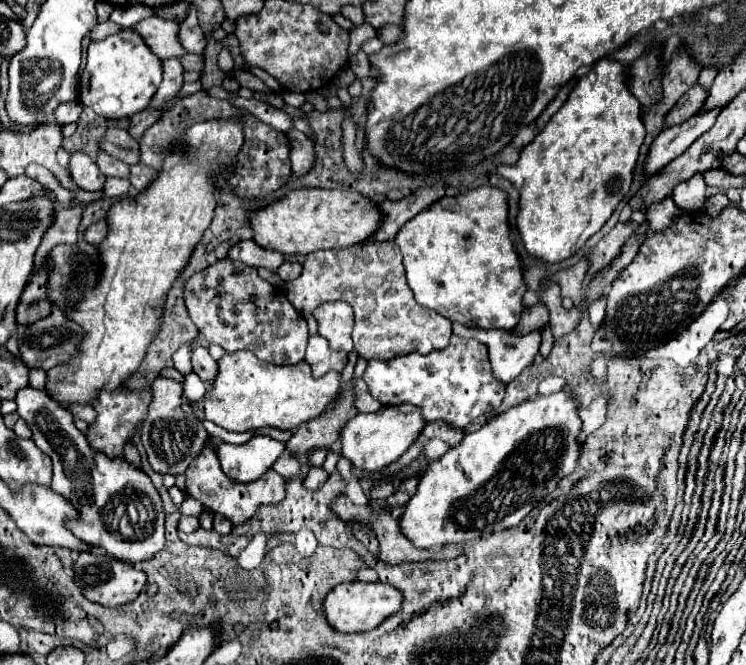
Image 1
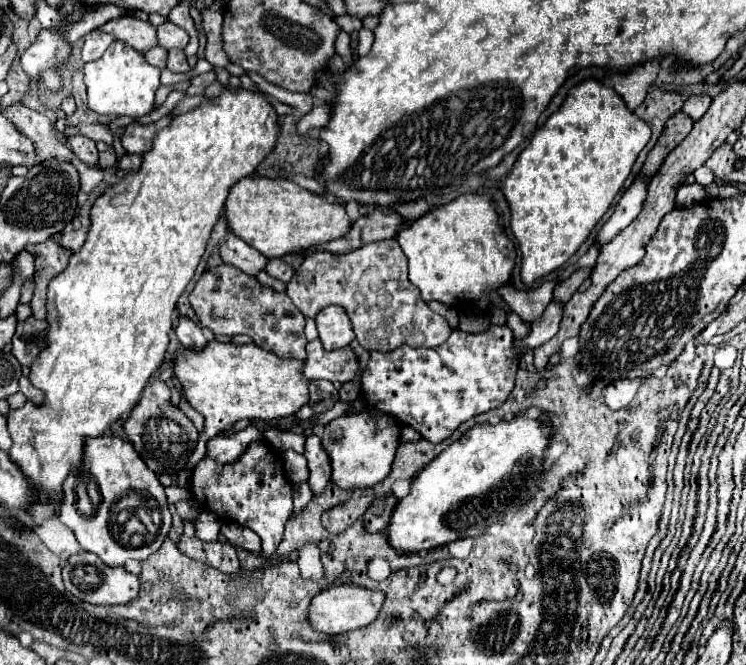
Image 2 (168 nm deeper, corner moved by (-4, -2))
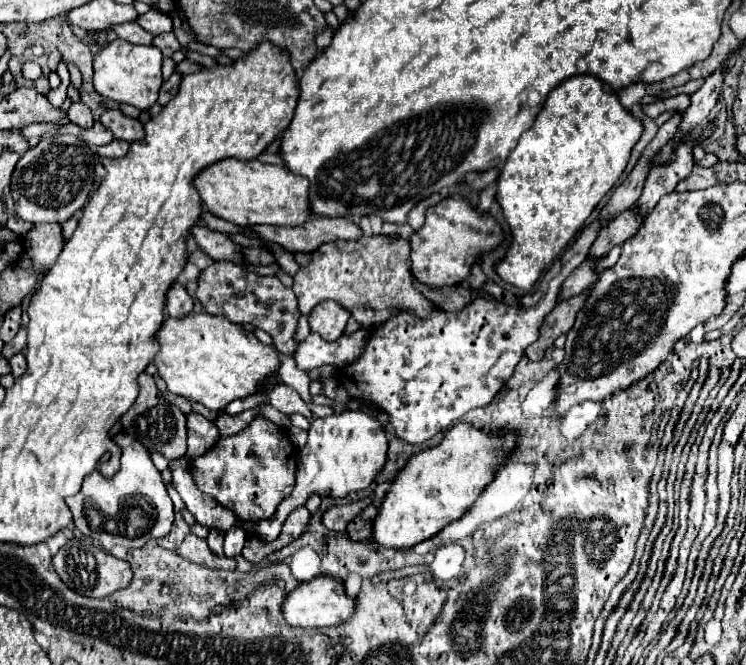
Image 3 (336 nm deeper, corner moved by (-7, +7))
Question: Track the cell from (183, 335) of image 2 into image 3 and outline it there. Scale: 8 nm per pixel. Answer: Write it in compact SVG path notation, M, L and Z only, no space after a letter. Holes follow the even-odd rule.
M175 282L173 288L169 288L165 310L169 316L187 316L193 312L193 298L187 294L185 286L181 286L179 282Z

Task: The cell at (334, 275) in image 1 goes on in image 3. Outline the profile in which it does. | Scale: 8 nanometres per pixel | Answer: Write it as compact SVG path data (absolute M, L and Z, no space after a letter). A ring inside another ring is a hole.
M361 236L359 240L335 240L313 252L309 266L301 268L293 278L293 292L301 314L309 314L319 302L335 300L365 328L383 324L399 310L427 316L435 306L419 294L411 284L409 242L391 236Z

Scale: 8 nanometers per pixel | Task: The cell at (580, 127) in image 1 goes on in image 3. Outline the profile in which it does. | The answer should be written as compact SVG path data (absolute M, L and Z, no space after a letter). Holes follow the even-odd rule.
M575 74L569 80L561 82L547 96L539 116L531 124L531 128L521 134L519 144L505 160L499 178L497 178L497 202L505 214L505 220L511 228L511 246L501 262L495 264L495 272L511 286L521 290L531 290L543 270L551 266L551 262L567 248L567 244L581 230L593 208L599 200L613 188L613 184L621 178L631 148L639 140L643 132L641 122L627 112L617 94L607 88L597 76L591 74Z

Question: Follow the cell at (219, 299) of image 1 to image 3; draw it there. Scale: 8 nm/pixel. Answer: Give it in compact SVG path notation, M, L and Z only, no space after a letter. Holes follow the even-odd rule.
M213 262L199 274L199 288L197 298L203 304L205 312L221 314L237 324L253 324L255 328L265 330L273 340L277 350L285 354L293 354L297 342L293 338L297 328L297 300L291 288L283 286L279 278L259 276L253 272L245 272L241 266L231 262Z

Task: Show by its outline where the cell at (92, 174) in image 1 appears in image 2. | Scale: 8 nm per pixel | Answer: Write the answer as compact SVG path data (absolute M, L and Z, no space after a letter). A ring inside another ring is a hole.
M74 135L68 137L68 145L72 149L72 153L88 167L100 167L98 165L98 149L96 143L84 135Z

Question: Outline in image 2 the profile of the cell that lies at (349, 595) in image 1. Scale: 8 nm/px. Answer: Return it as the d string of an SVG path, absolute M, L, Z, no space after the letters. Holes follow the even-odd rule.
M332 585L328 589L324 589L322 593L318 593L312 603L310 603L310 623L316 631L326 633L326 635L340 635L340 633L348 633L360 627L370 625L382 605L384 605L384 593L378 589L368 589L368 587L360 587L360 585Z

